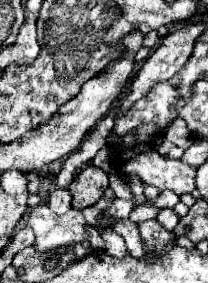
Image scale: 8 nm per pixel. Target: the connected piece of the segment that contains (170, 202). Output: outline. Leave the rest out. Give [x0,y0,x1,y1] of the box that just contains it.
[148,190,180,208]

